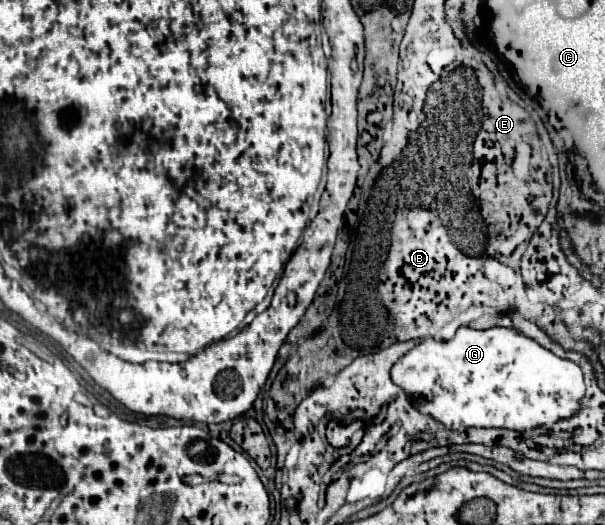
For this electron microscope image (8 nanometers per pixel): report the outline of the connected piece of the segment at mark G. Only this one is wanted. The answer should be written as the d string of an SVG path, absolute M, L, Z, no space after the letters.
M460 327L456 335L446 343L430 337L422 339L420 345L416 345L392 367L392 381L406 391L406 395L414 401L420 413L428 413L448 429L506 427L516 431L528 431L538 425L552 425L560 419L572 417L572 413L578 411L578 401L584 397L586 391L582 369L576 363L558 359L536 341L524 337L514 329L502 327L488 331Z

